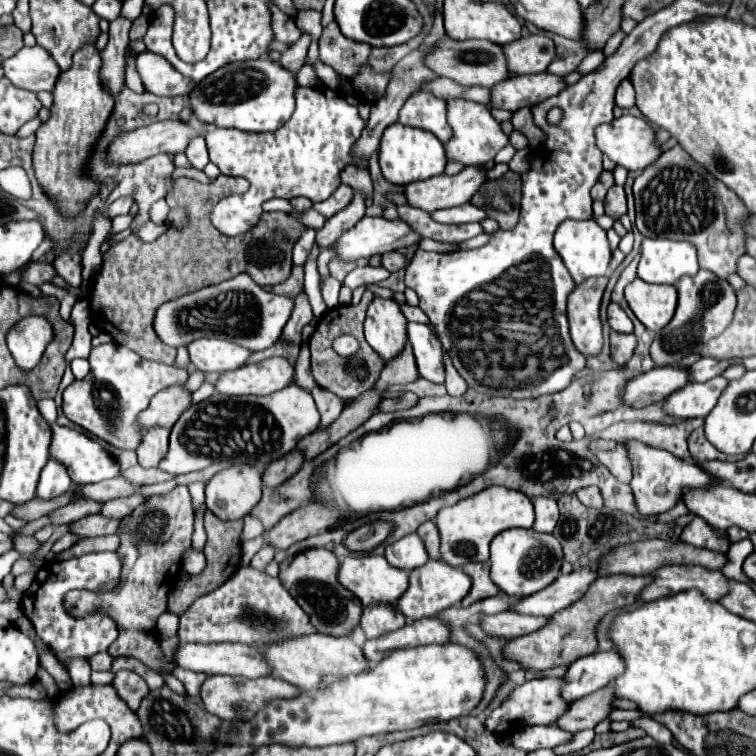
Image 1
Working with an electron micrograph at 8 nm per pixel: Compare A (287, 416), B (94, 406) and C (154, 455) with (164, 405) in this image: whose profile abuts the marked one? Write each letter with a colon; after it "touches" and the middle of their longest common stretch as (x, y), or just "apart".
A: touches (179, 416)
B: touches (151, 399)
C: touches (158, 425)

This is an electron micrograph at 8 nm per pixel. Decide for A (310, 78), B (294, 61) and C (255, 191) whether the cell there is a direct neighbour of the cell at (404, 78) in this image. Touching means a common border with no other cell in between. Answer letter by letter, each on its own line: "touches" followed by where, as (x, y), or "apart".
A: apart
B: apart
C: touches (356, 142)

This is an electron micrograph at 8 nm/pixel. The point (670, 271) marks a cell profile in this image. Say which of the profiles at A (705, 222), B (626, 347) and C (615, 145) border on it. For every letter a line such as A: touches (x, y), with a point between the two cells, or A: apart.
A: touches (672, 239)
B: apart
C: apart

